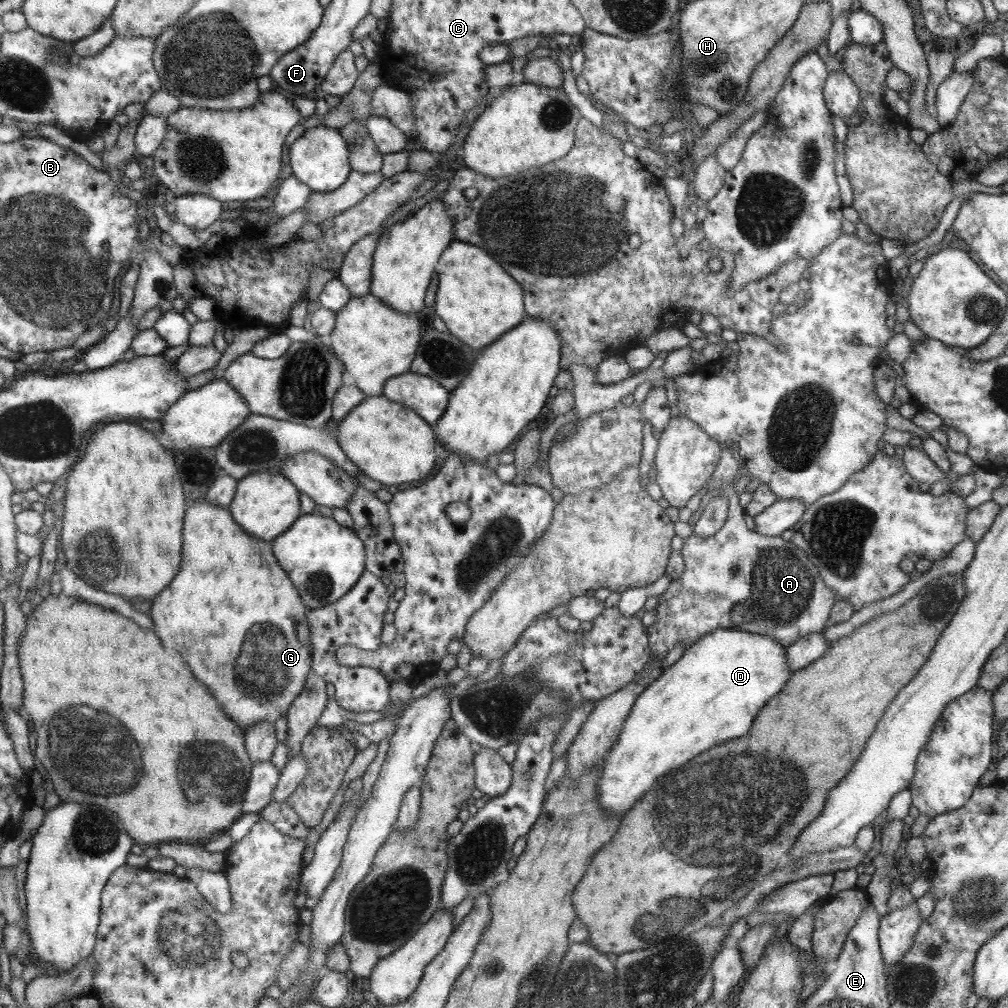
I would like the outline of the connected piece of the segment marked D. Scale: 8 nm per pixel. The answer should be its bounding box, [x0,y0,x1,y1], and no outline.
[597,628,792,814]

